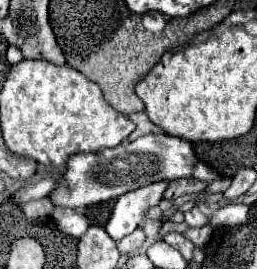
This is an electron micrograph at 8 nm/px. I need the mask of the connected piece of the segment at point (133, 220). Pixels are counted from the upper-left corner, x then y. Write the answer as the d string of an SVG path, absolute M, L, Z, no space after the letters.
M158 181L158 183L152 183L152 185L146 185L146 187L120 195L114 205L112 217L104 227L104 229L108 229L108 235L114 241L120 241L128 233L132 233L142 223L146 211L152 207L152 203L160 203L166 187L168 187L168 181Z

